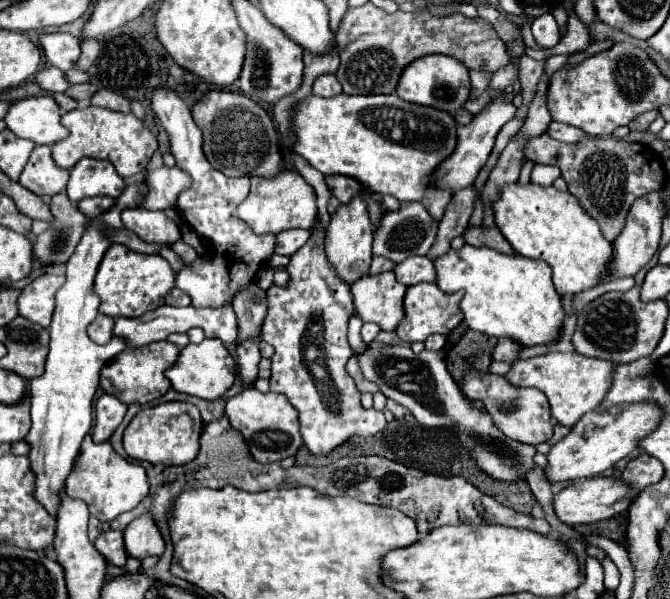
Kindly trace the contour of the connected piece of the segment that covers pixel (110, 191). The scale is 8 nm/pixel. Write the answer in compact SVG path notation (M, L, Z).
M81 159L71 169L71 177L67 183L67 195L73 203L95 195L119 197L123 191L125 181L117 175L115 167L109 161L97 159Z

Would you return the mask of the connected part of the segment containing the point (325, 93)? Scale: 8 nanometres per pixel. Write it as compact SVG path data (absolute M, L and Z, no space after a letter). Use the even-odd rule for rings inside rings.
M323 75L313 83L313 93L319 97L335 97L343 91L341 91L341 85L335 79L335 75Z

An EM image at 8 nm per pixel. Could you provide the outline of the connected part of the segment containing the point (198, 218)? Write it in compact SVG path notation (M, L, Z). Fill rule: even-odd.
M159 89L151 97L151 109L165 127L171 143L171 153L177 167L191 175L191 187L179 193L177 213L185 219L209 245L209 259L199 255L189 267L175 273L175 287L191 297L193 307L225 307L239 291L255 281L257 271L269 261L275 247L275 235L259 235L241 219L233 217L237 205L249 195L247 177L225 177L213 169L201 149L201 129L191 117L191 109L173 91Z

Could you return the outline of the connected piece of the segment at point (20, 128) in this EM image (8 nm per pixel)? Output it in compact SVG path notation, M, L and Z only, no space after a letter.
M51 95L15 101L5 115L5 123L15 135L49 147L69 135L69 131L61 125L59 119L61 109Z

